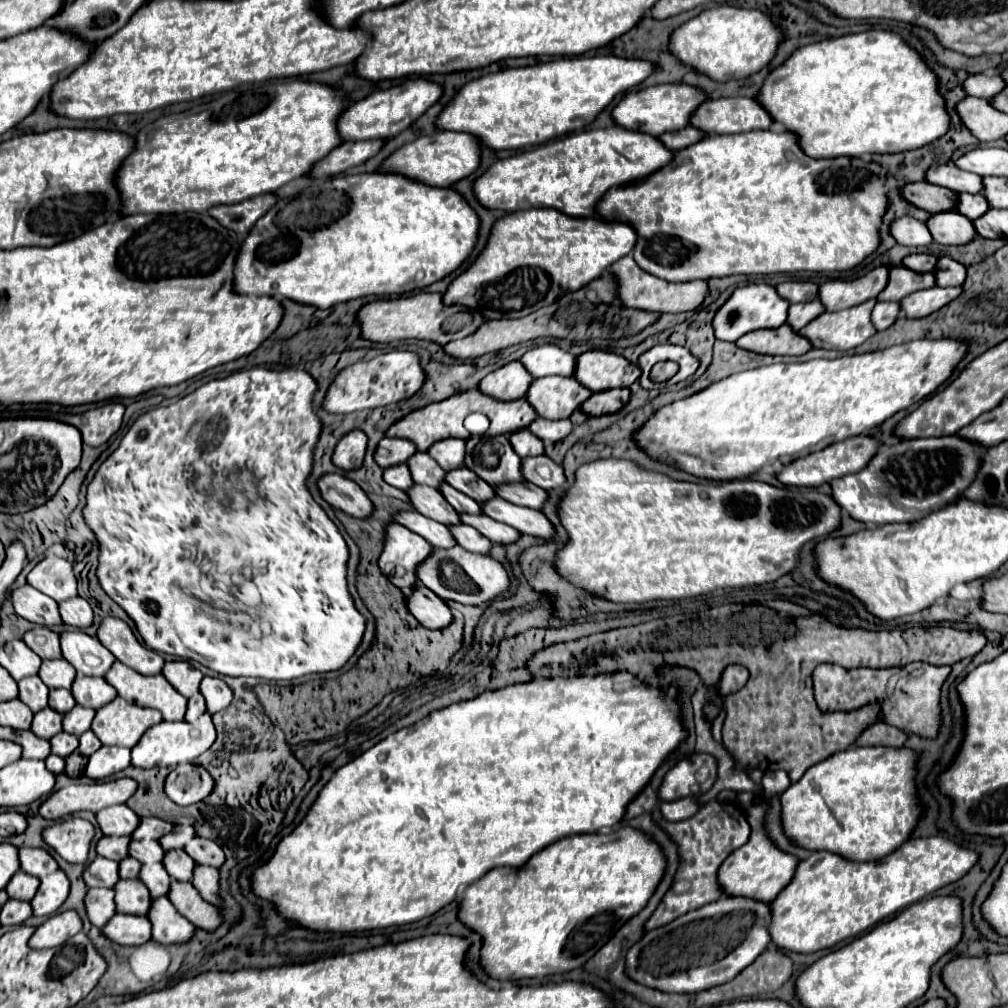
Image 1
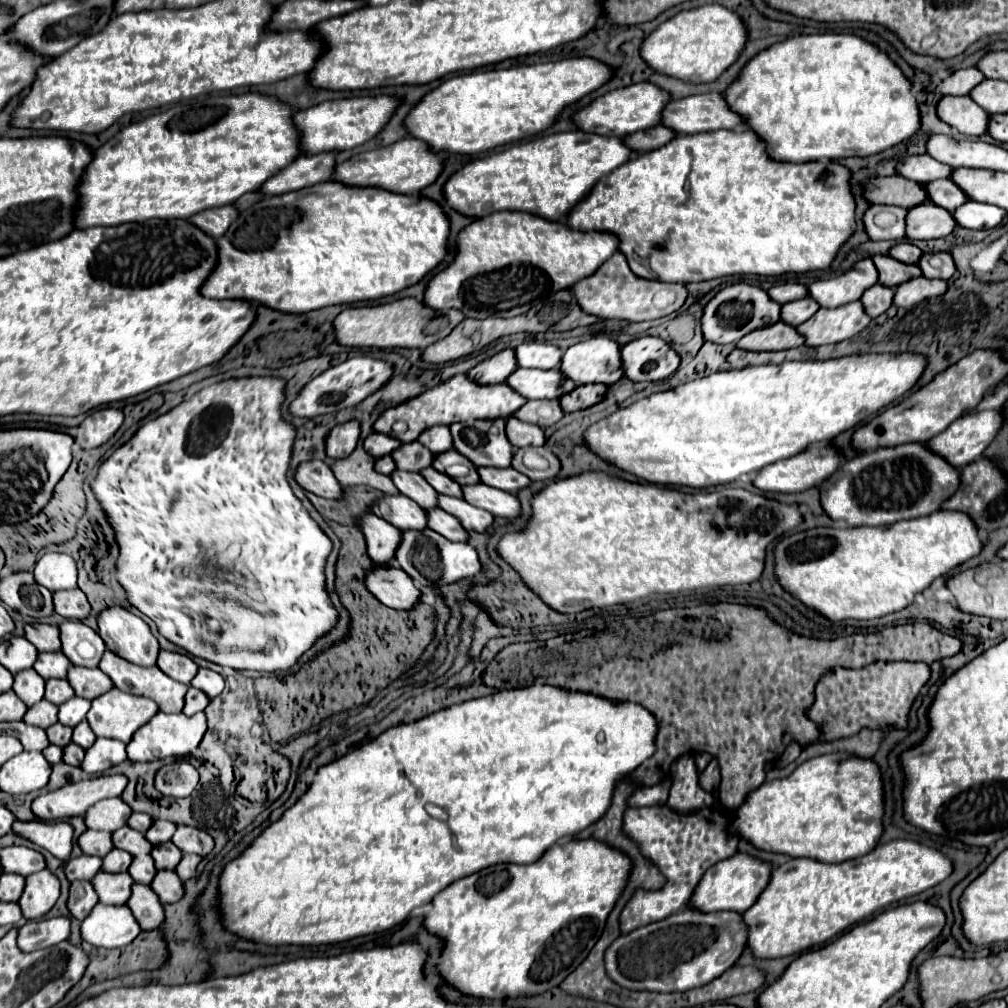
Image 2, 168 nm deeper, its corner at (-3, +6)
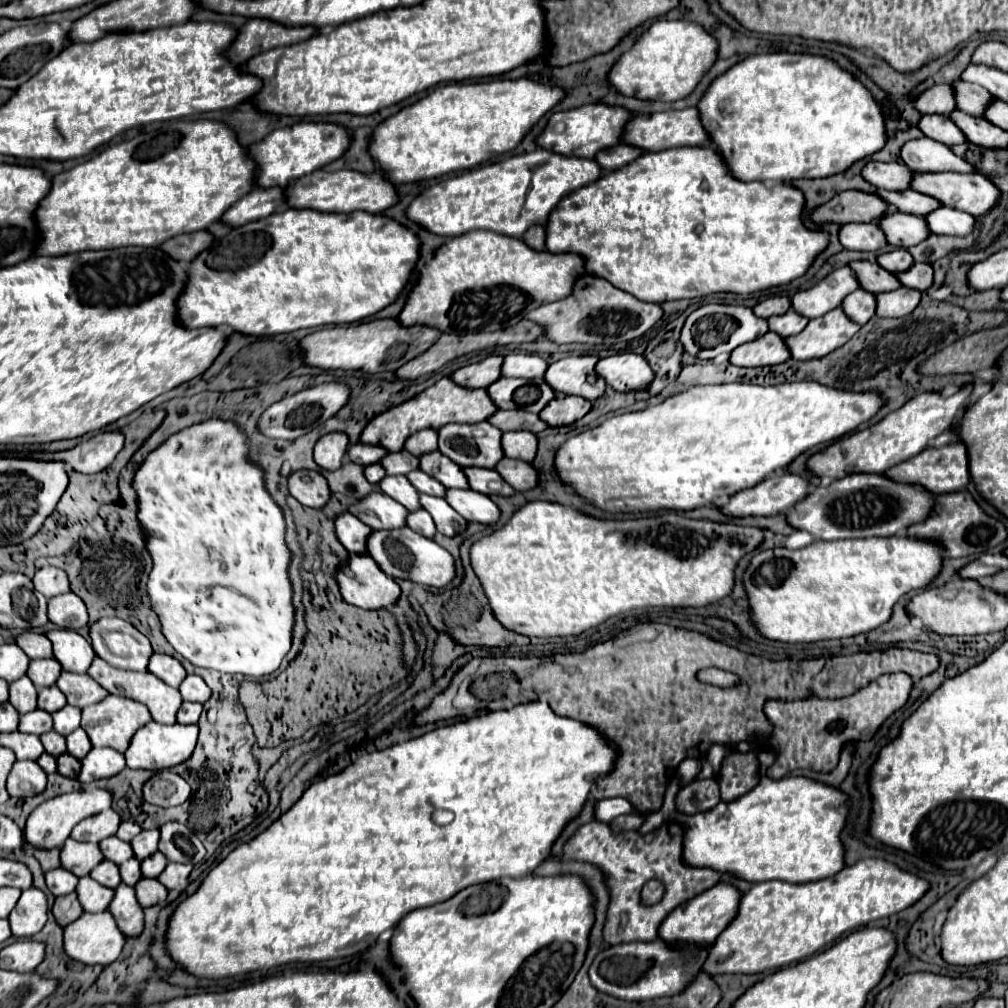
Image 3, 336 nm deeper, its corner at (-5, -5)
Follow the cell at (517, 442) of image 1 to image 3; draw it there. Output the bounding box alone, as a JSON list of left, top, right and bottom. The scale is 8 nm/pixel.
[501,431,537,461]

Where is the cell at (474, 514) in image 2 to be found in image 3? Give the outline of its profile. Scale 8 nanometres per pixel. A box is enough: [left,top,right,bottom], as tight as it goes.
[419,493,467,537]

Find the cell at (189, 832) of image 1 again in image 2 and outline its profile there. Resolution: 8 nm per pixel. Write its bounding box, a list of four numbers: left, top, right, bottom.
[147,820,175,844]

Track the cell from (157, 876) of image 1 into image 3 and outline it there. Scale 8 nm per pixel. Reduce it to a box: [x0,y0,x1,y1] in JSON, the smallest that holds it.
[119,859,141,887]

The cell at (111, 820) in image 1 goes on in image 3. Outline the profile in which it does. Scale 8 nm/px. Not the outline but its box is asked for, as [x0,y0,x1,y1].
[71,809,121,843]

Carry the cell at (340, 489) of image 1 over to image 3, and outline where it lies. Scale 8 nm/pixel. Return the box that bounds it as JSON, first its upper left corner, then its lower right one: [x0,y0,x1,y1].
[289,469,329,507]

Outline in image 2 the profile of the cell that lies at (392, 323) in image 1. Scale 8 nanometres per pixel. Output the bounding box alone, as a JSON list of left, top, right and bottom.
[335,298,435,348]

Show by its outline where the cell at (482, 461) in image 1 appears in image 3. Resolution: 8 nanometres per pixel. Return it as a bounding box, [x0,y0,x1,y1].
[437,421,503,469]

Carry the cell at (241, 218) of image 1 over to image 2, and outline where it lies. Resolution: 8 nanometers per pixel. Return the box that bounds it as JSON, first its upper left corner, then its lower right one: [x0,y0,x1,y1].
[191,206,239,238]

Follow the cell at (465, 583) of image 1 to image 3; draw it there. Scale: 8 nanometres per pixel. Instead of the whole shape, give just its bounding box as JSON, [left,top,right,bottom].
[367,527,455,589]

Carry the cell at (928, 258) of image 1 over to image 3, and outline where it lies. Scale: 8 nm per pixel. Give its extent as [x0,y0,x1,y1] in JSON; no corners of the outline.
[877,249,913,273]

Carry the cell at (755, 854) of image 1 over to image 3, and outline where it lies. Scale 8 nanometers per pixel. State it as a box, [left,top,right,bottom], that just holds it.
[659,883,741,947]

